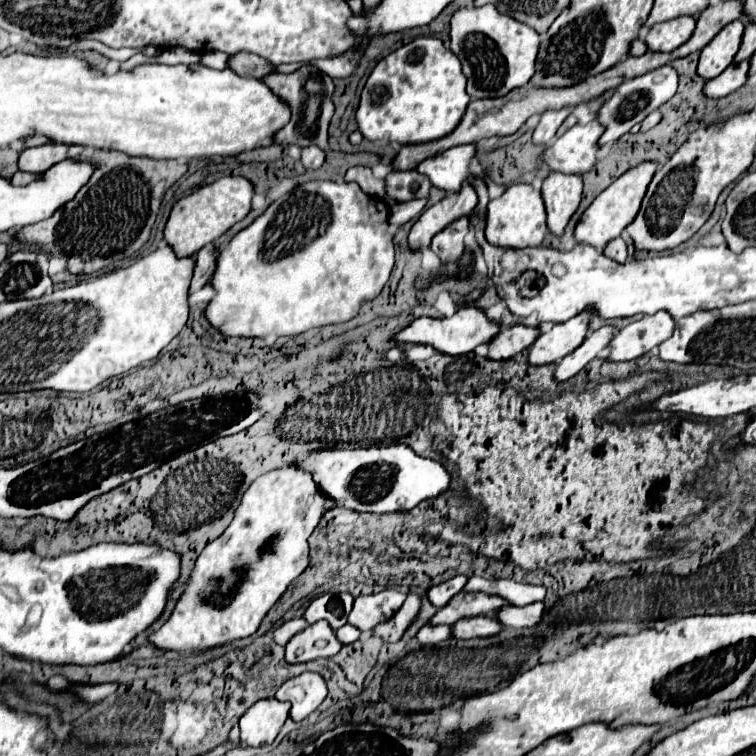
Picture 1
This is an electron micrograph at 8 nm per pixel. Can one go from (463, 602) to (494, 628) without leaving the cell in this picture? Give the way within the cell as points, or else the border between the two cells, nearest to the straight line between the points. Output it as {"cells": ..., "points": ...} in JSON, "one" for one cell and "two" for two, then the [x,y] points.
{"cells":"two","points":[[452,627],[452,625],[455,625],[459,620],[464,620],[465,618],[486,616],[491,617],[492,619],[496,619]]}

